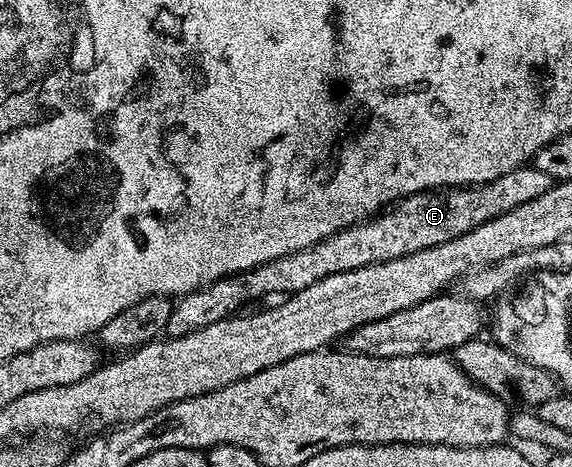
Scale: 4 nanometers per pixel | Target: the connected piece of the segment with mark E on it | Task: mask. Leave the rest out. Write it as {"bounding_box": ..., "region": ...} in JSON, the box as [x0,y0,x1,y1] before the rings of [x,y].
{"bounding_box":[165,166,551,335],"region":[[[523,166],[487,184],[403,196],[398,203],[390,205],[377,216],[341,228],[310,248],[289,252],[272,262],[264,262],[235,276],[225,276],[223,280],[211,284],[203,284],[202,287],[187,292],[185,296],[177,297],[176,303],[170,309],[170,317],[166,320],[165,335],[186,335],[210,323],[220,322],[221,319],[235,315],[241,309],[238,308],[241,304],[258,300],[261,296],[274,296],[277,292],[296,293],[328,275],[404,258],[437,244],[452,242],[452,238],[460,238],[460,234],[468,234],[468,230],[476,230],[476,226],[484,226],[484,222],[500,218],[500,214],[508,214],[508,210],[516,210],[516,206],[532,202],[532,198],[540,198],[540,194],[548,194],[551,187],[550,176],[544,174],[544,170]]]}

